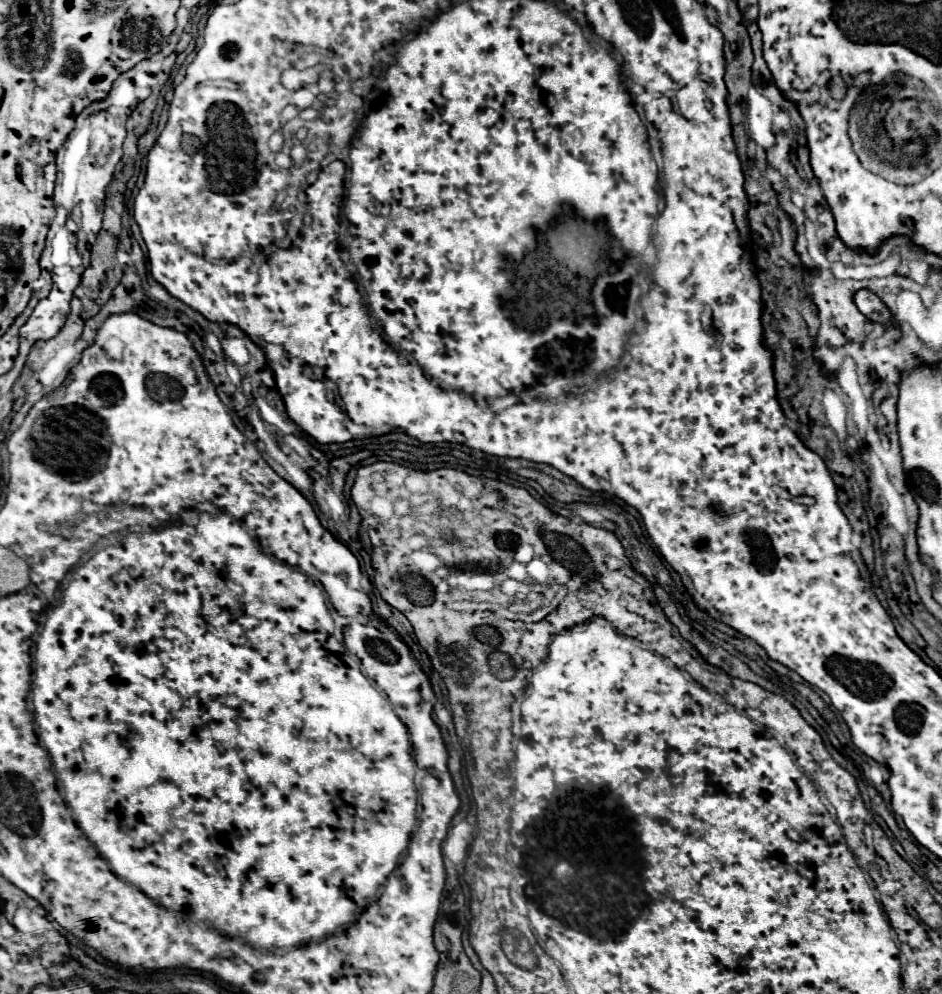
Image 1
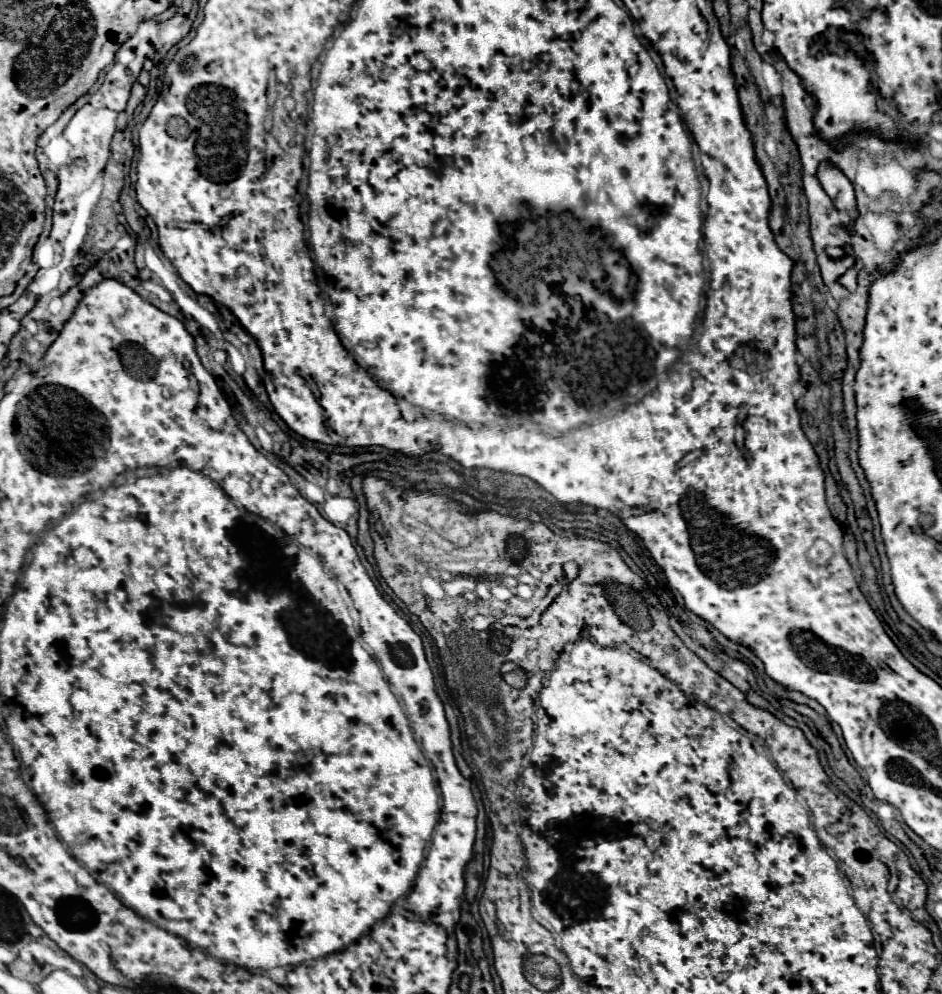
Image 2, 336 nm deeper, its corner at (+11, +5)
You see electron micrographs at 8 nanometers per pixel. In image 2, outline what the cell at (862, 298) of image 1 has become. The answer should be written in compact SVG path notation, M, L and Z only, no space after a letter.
M821 161L819 165L819 183L827 191L827 195L833 199L835 207L839 211L847 211L851 215L851 221L857 219L857 207L855 207L855 191L851 181L845 177L841 169L837 169L829 161Z

